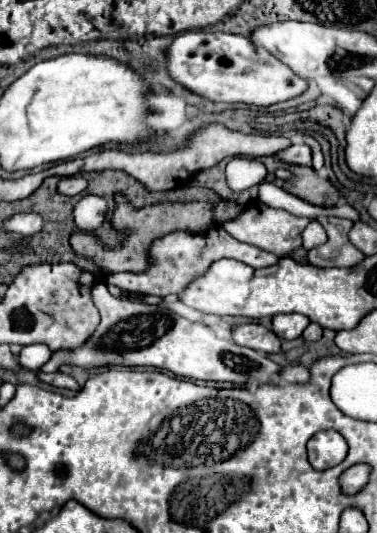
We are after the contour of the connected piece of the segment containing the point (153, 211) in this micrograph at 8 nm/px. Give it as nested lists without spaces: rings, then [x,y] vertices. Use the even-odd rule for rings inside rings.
[[[115,194],[115,208],[111,212],[111,226],[121,230],[125,236],[121,238],[119,246],[109,248],[105,246],[93,232],[73,232],[69,238],[71,248],[87,258],[93,258],[103,272],[143,272],[149,268],[149,248],[153,240],[163,238],[169,232],[183,230],[189,234],[199,234],[215,226],[213,220],[213,204],[211,202],[161,202],[145,208],[133,208],[133,204],[125,198],[125,194]]]

